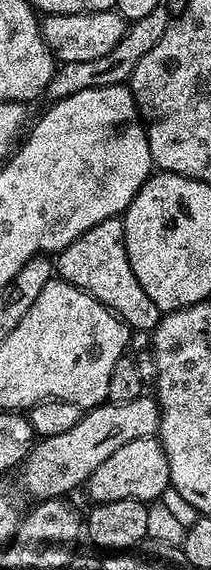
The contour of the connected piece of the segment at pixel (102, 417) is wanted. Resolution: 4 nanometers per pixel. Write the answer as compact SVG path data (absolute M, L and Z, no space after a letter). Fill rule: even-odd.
M144 393L137 397L137 401L125 401L124 403L101 403L92 407L65 433L57 433L53 437L42 437L32 446L27 456L24 457L21 470L18 472L23 487L32 495L32 500L61 499L70 496L70 491L75 491L84 486L93 469L103 464L112 453L117 453L121 445L129 445L129 441L152 438L159 430L159 404L150 394Z

